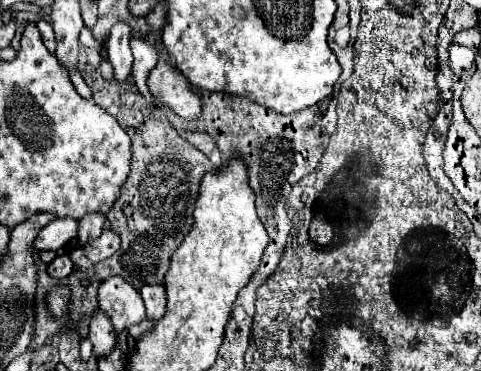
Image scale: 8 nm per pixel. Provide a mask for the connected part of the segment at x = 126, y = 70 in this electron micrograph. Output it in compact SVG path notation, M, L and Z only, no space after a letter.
M118 21L108 39L108 61L114 65L114 77L118 81L124 81L130 75L132 67L132 51L130 51L130 25L124 21Z

